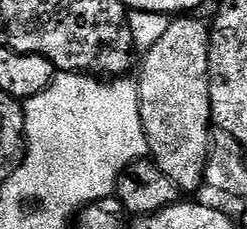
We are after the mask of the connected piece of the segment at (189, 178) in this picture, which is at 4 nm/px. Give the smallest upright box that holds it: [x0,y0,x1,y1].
[137,17,213,193]

